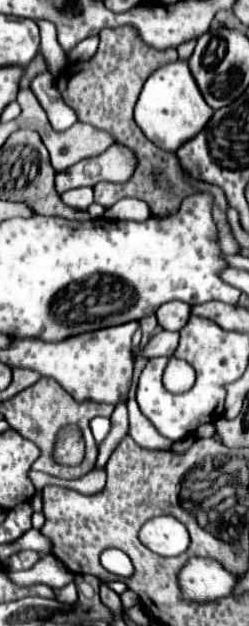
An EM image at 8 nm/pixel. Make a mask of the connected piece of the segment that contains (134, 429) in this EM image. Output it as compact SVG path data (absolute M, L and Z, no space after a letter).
M129 398L127 400L127 408L129 408L129 436L143 448L171 448L173 442L169 442L167 438L163 438L155 428L153 424L141 414L139 406L137 406L137 400L135 398Z

